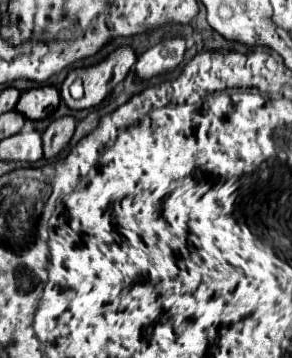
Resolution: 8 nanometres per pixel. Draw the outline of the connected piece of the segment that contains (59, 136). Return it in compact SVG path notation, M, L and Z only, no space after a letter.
M61 116L61 118L51 120L47 130L43 132L45 158L53 158L67 146L67 142L71 140L71 136L75 132L75 124L77 124L77 120L73 116Z

